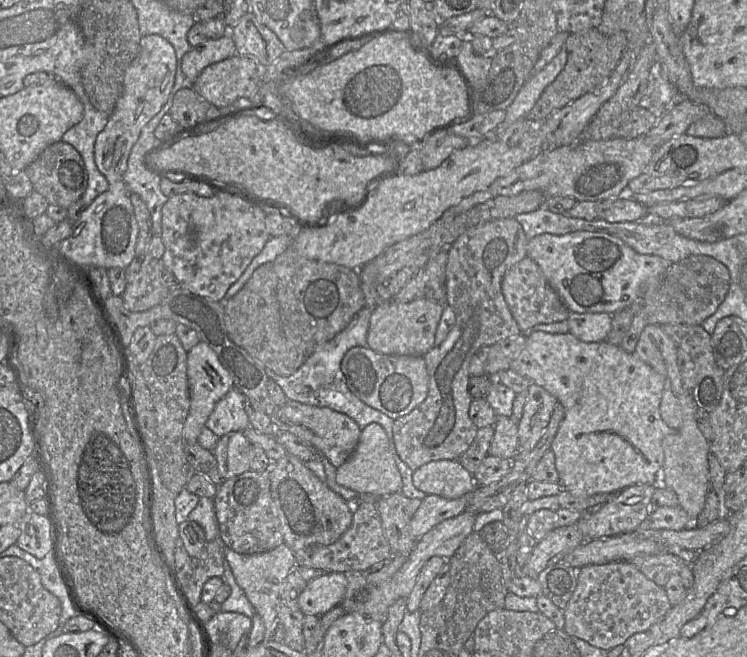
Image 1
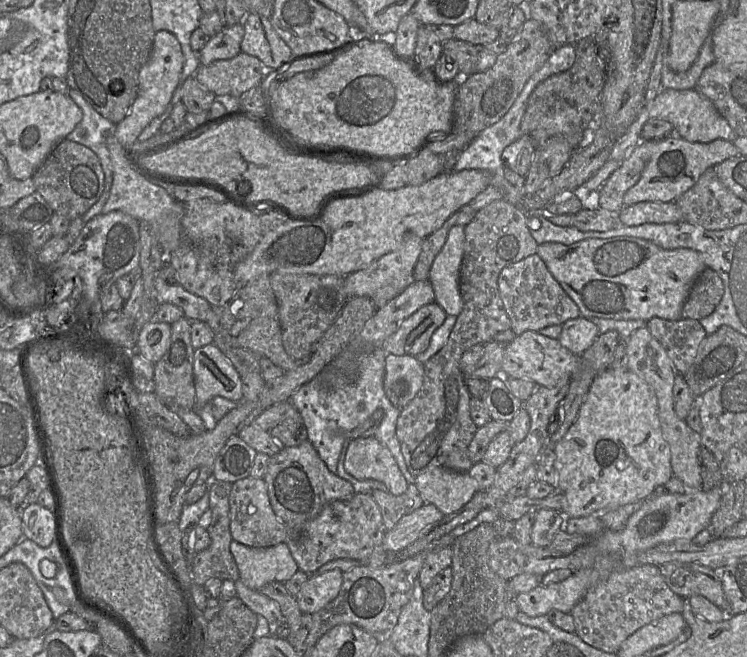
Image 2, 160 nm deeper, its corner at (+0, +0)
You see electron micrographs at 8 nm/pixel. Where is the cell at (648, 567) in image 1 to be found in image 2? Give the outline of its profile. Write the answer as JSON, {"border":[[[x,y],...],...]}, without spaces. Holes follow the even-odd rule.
{"border":[[[672,561],[659,566],[668,587],[684,599],[693,595],[707,598],[728,615],[729,603],[725,597],[720,572],[694,562]]]}

